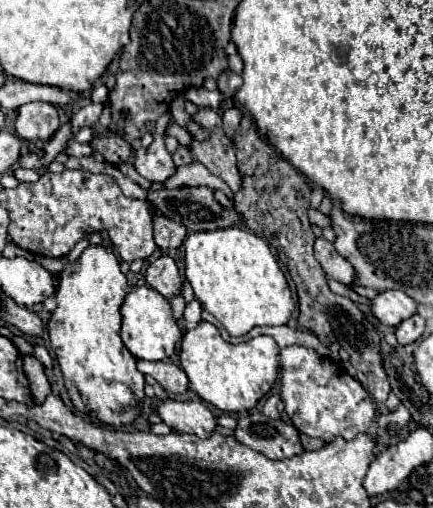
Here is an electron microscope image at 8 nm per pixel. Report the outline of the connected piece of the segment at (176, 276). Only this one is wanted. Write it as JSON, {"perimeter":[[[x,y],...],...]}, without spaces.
{"perimeter":[[[159,256],[151,260],[145,270],[145,278],[147,284],[157,290],[165,300],[181,294],[181,274],[171,256]]]}

